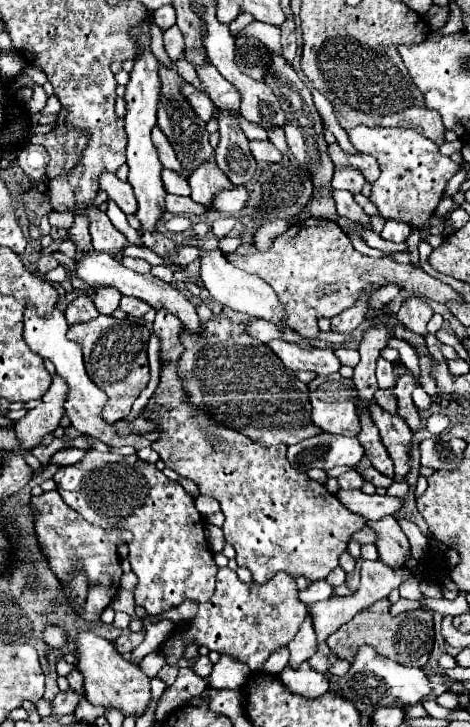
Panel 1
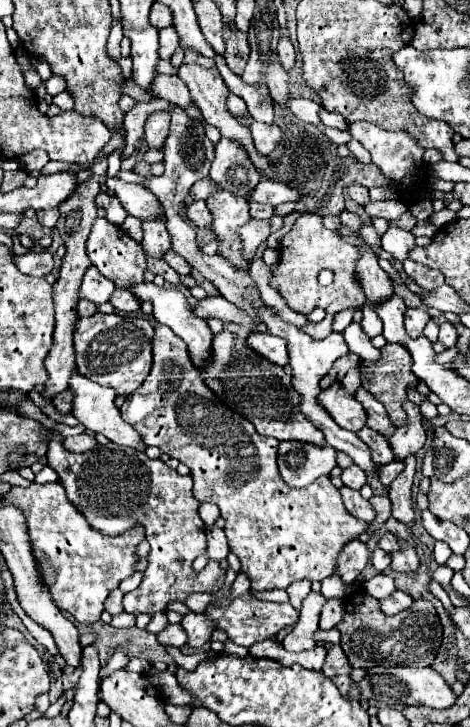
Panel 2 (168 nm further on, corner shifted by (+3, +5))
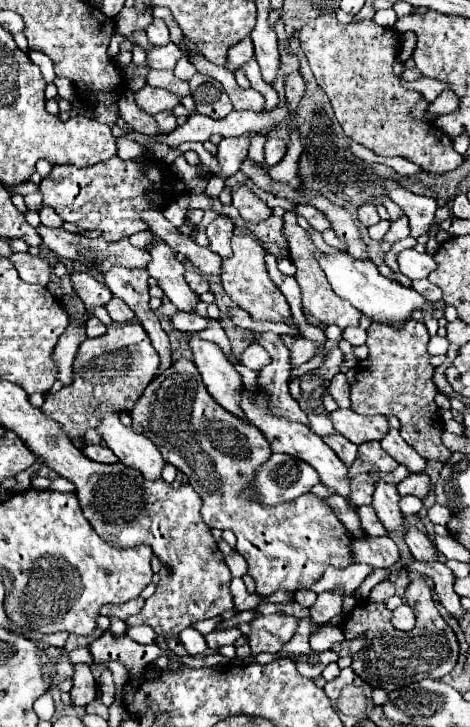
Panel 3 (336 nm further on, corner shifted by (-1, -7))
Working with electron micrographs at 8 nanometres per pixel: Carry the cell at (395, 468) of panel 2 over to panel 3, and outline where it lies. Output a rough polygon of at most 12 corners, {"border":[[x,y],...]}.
{"border":[[410,474],[398,486],[398,494],[424,498],[430,492],[430,478]]}

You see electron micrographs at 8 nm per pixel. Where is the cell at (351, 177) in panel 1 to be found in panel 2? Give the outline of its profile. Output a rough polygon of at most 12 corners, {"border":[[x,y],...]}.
{"border":[[350,186],[350,198],[366,206],[370,202],[368,188],[362,186]]}

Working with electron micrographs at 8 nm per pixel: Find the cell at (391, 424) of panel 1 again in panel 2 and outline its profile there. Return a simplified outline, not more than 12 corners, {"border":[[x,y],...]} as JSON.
{"border":[[406,458],[404,472],[390,484],[392,516],[412,526],[412,478],[416,460]]}

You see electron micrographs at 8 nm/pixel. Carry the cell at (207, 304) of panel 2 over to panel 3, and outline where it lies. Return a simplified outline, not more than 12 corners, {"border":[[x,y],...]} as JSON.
{"border":[[178,312],[172,326],[184,332],[200,332],[208,318],[196,312]]}

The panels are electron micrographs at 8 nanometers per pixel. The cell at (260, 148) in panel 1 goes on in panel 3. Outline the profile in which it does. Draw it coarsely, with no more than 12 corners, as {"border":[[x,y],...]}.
{"border":[[274,136],[266,138],[264,158],[276,166],[286,154],[286,144]]}

